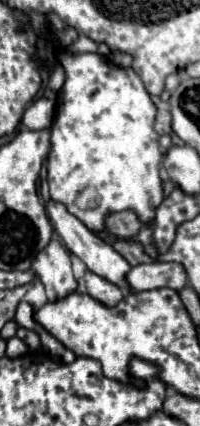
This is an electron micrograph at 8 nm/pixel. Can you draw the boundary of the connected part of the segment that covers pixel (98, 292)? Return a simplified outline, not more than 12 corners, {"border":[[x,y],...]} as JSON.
{"border":[[89,272],[79,278],[77,292],[105,306],[123,298],[119,286]]}

